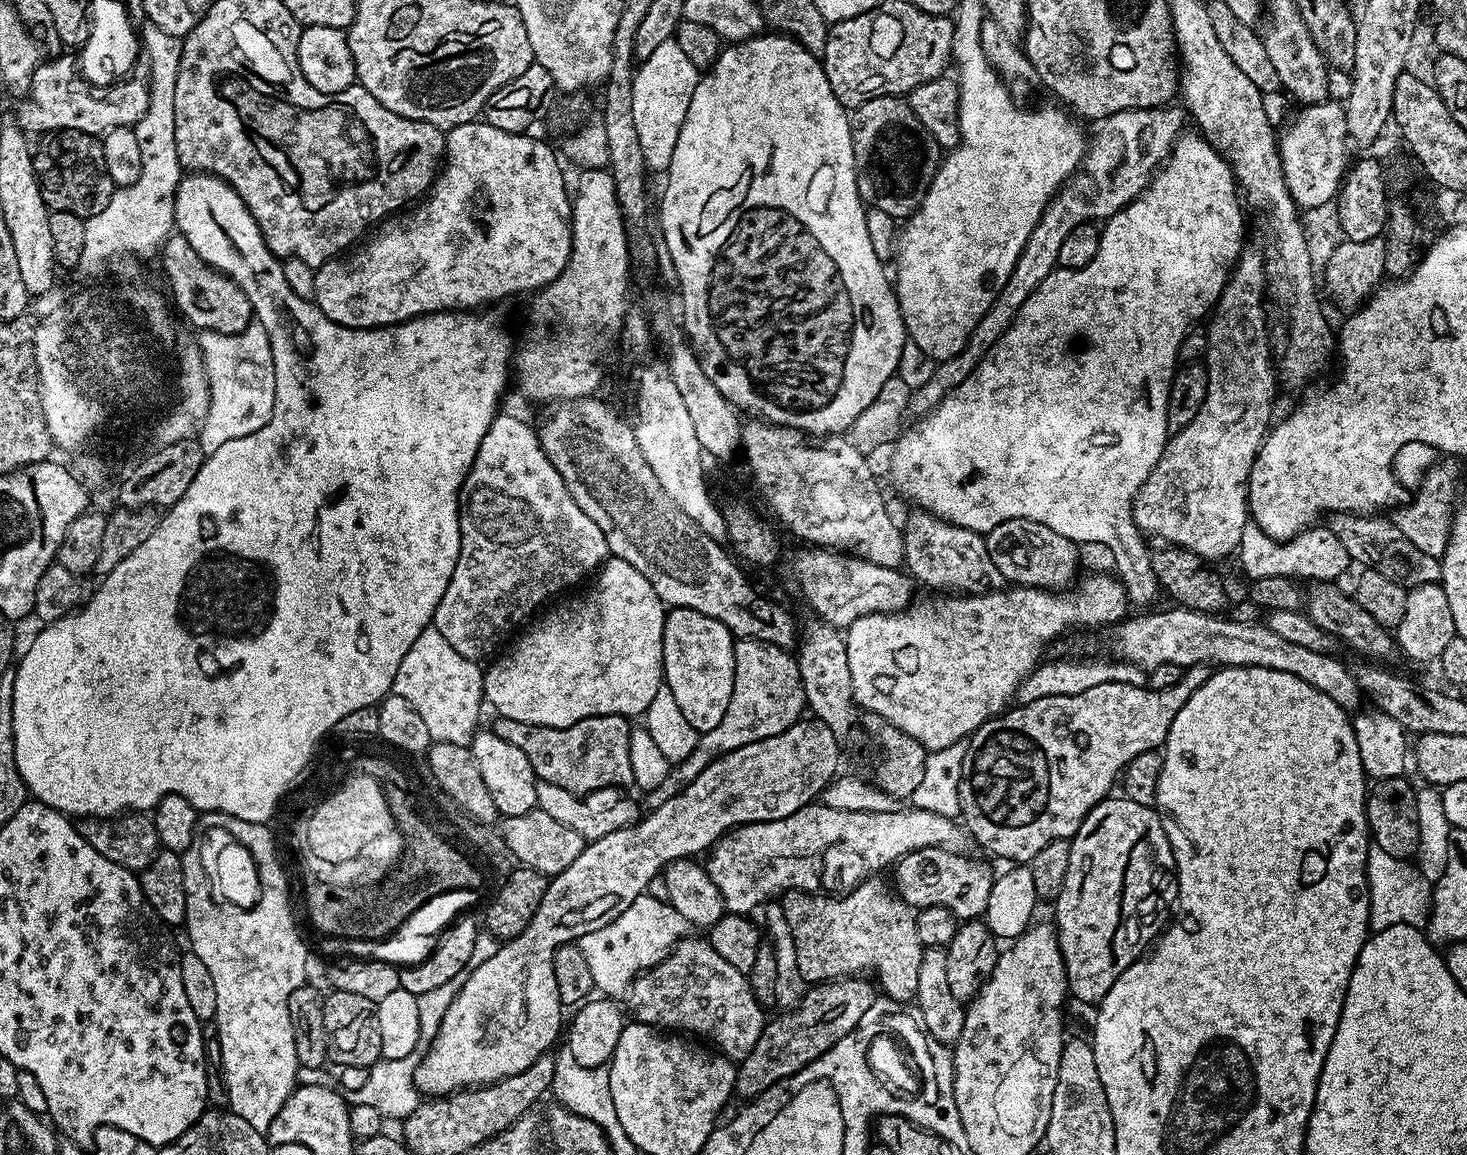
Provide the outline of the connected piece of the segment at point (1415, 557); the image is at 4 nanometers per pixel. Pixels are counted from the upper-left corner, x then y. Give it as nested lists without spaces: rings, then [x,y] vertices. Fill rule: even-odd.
[[[1335,512],[1331,515],[1332,533],[1346,546],[1349,561],[1360,563],[1364,568],[1378,570],[1378,574],[1386,574],[1386,578],[1394,578],[1394,582],[1411,590],[1423,584],[1435,584],[1440,578],[1439,559],[1430,554],[1422,554],[1402,530],[1398,530],[1395,519],[1384,514],[1357,514],[1355,512]]]

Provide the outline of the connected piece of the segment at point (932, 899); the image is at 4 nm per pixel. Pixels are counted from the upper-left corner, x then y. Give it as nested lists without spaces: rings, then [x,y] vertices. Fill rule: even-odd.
[[[919,848],[907,852],[894,865],[894,891],[913,910],[942,906],[953,912],[960,922],[983,917],[986,902],[990,898],[994,872],[991,872],[982,861],[971,860],[970,857],[971,855],[963,852],[951,852],[945,848]]]

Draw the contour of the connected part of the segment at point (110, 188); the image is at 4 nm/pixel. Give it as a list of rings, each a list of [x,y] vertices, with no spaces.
[[[64,129],[47,133],[33,153],[35,172],[43,189],[45,204],[53,212],[76,214],[88,219],[108,206],[116,185],[104,170],[104,145],[84,131]]]

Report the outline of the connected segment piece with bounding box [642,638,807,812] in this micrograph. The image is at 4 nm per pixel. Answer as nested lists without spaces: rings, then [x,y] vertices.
[[[740,638],[734,643],[734,652],[734,686],[722,722],[712,731],[701,733],[687,758],[671,765],[662,782],[642,794],[645,811],[657,809],[670,798],[676,797],[717,757],[733,752],[739,746],[774,737],[796,723],[805,713],[807,700],[801,684],[801,674],[795,657],[787,649],[761,640]]]

